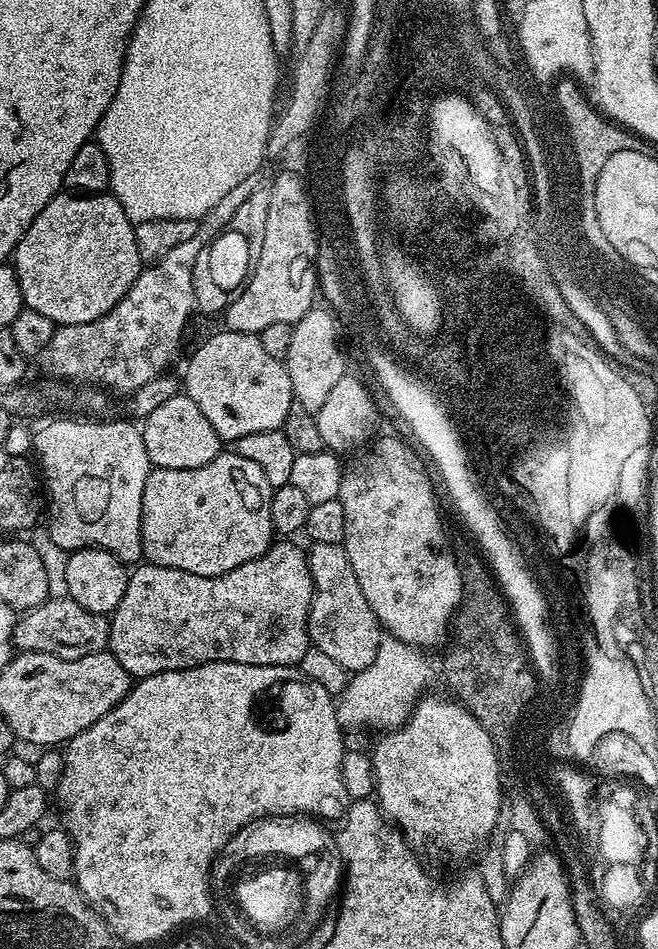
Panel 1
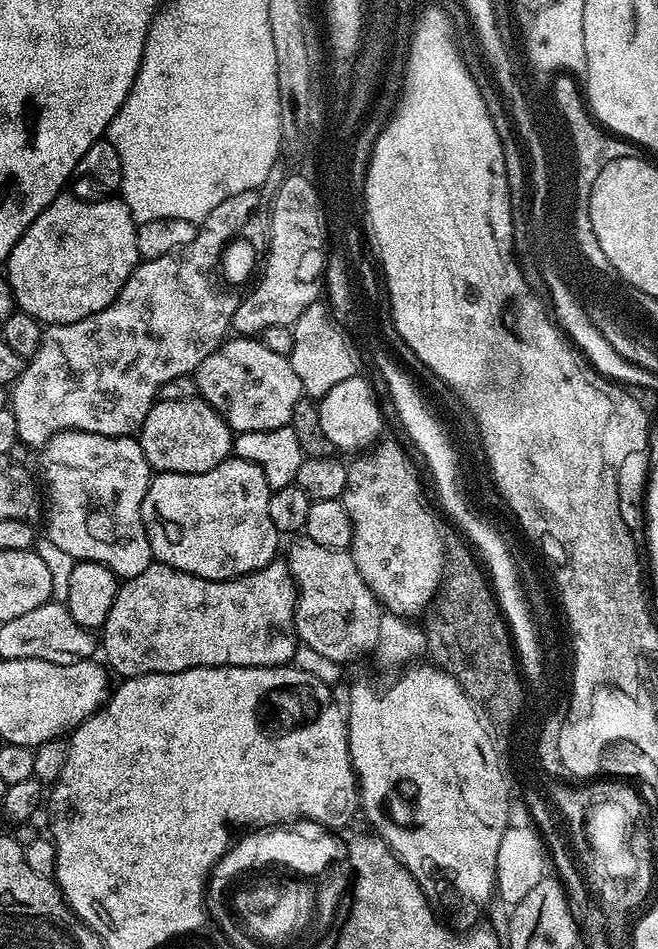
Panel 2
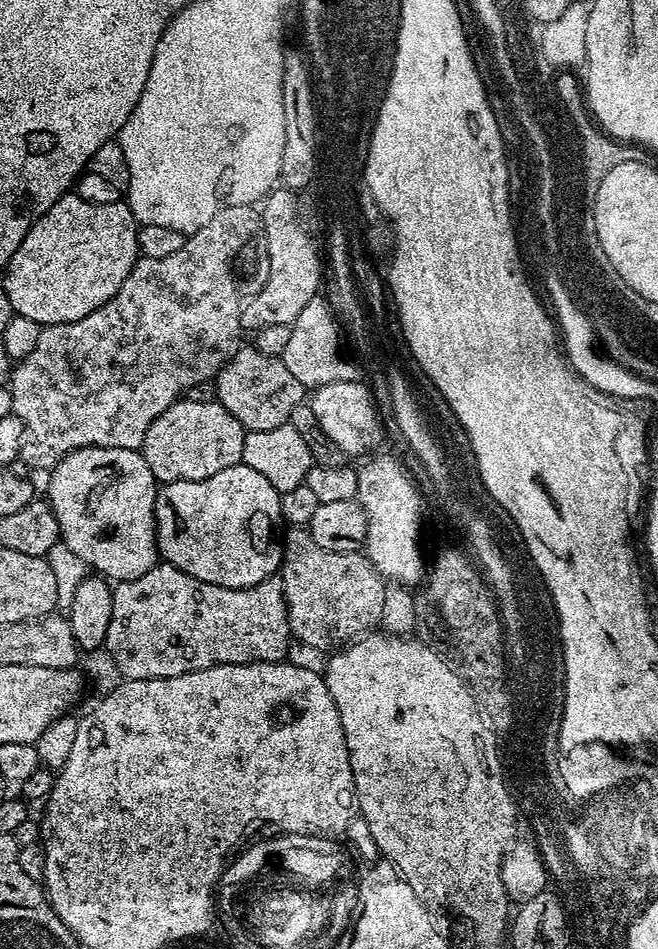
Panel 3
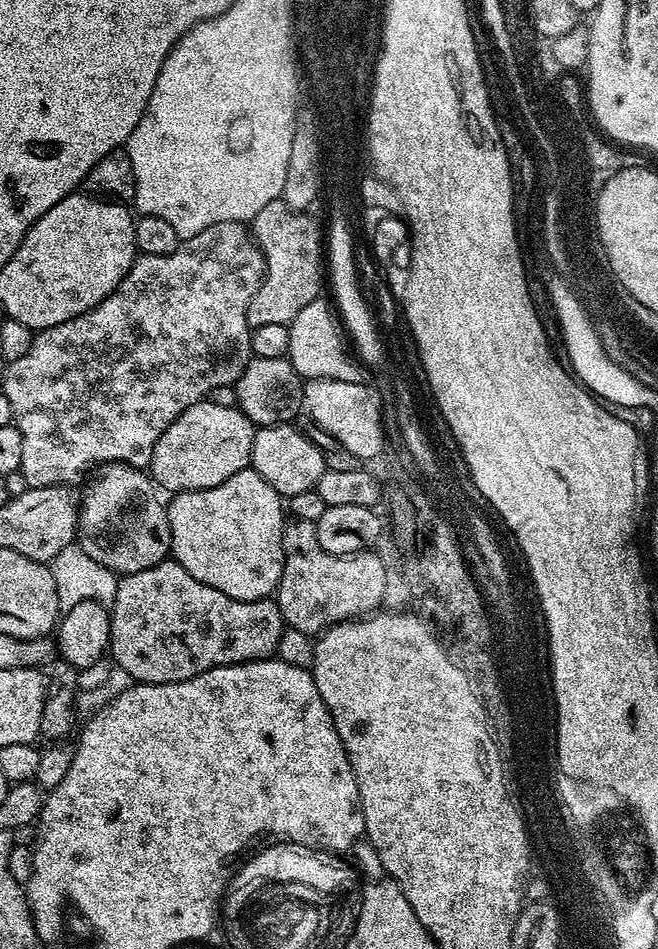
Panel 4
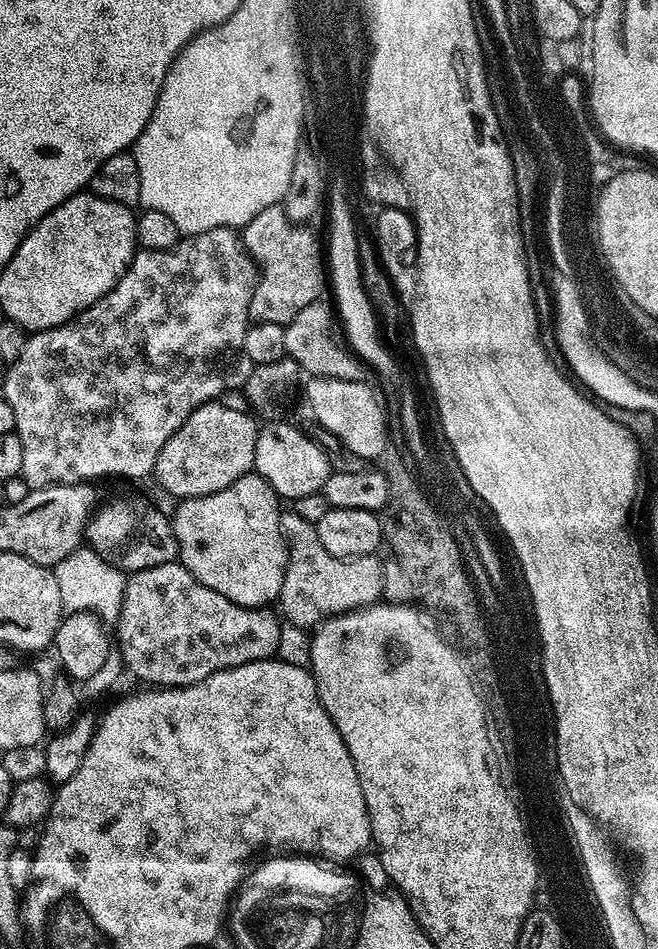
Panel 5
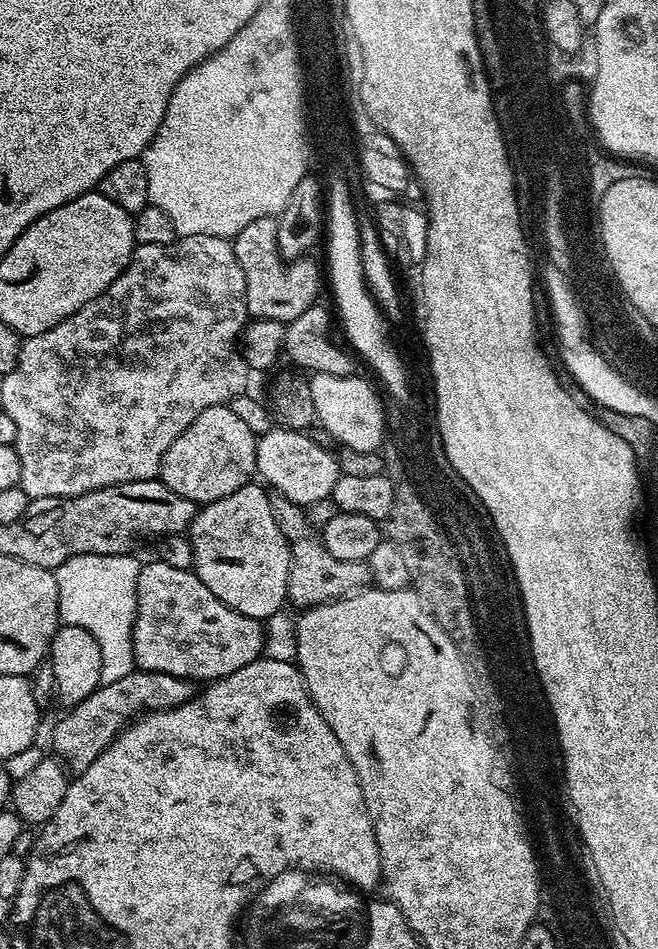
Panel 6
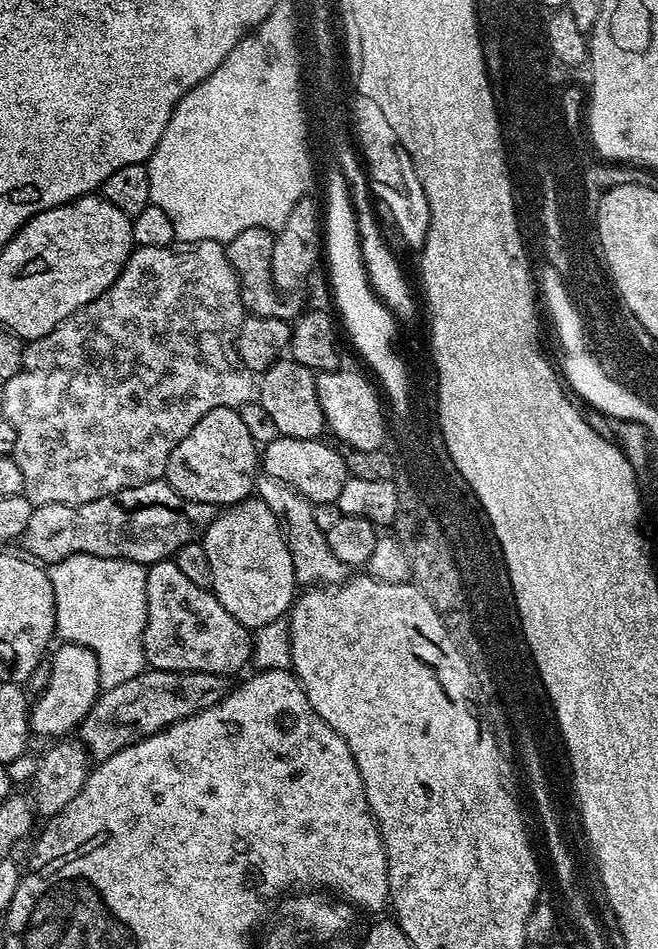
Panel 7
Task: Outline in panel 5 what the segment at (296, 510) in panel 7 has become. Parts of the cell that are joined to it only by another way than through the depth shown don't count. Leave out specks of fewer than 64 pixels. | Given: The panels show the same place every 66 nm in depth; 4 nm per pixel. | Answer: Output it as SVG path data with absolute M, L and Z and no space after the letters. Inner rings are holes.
M294 510L280 513L280 531L288 545L288 565L282 578L282 590L278 601L279 611L284 611L287 623L305 630L315 629L329 616L341 616L355 608L367 608L381 599L382 570L384 565L379 555L335 557L322 546L316 533L316 525L306 522Z

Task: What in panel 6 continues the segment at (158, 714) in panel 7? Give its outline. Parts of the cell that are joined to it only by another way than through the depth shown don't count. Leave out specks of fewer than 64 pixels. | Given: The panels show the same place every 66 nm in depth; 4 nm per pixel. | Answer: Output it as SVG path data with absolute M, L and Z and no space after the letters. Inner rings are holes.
M133 670L118 682L101 684L82 702L73 705L52 728L52 748L57 757L73 773L87 770L90 762L102 754L116 741L116 737L133 720L150 712L161 712L164 708L177 708L197 695L198 688L193 681L183 680L161 672L142 672Z

